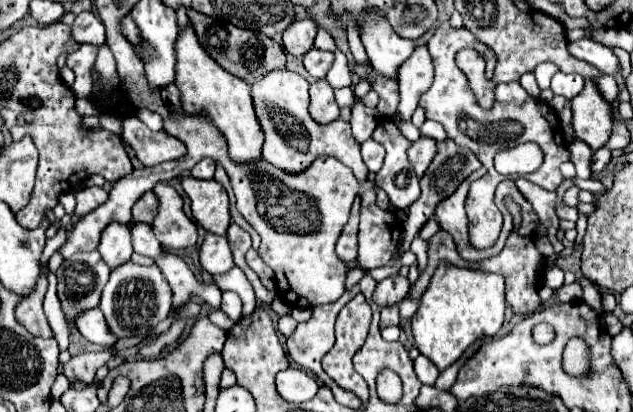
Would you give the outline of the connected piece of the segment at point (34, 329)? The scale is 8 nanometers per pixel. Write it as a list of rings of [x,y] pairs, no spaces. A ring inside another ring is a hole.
[[[40,274],[34,290],[16,308],[16,316],[28,328],[28,332],[32,332],[34,336],[40,336],[40,338],[44,339],[54,337],[50,324],[48,324],[48,320],[44,316],[44,310],[42,310],[46,288],[48,288],[48,280],[46,280],[44,274]]]

